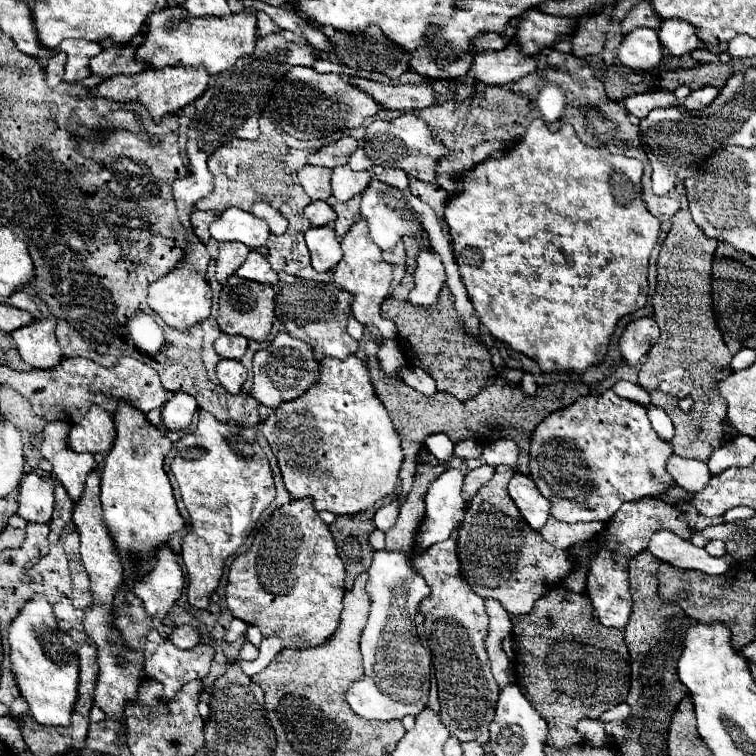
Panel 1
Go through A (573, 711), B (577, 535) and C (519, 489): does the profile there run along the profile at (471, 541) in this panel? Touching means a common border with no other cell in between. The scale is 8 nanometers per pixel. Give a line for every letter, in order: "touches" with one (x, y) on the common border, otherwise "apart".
A: touches (533, 605)
B: touches (550, 543)
C: touches (515, 506)

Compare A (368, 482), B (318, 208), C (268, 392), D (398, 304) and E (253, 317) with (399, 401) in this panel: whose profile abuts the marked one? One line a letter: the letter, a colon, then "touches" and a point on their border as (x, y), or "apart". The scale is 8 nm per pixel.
A: touches (391, 424)
B: apart
C: apart
D: touches (468, 398)
E: apart

